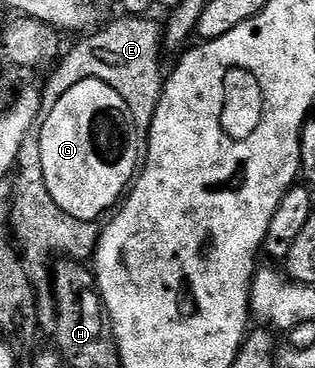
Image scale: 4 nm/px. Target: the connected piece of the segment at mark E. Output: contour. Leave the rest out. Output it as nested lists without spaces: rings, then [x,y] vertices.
[[[118,16],[115,22],[87,33],[83,37],[86,38],[83,42],[76,43],[70,51],[67,49],[57,65],[49,71],[51,74],[46,86],[41,87],[41,117],[46,118],[50,115],[52,108],[56,108],[57,102],[64,97],[64,92],[68,92],[68,88],[72,88],[72,84],[80,84],[80,80],[89,78],[100,80],[108,84],[108,88],[116,88],[116,92],[120,92],[120,100],[124,100],[128,108],[128,127],[130,126],[128,145],[133,150],[145,151],[146,140],[150,137],[150,125],[154,119],[156,98],[150,94],[138,94],[133,98],[126,86],[154,85],[158,88],[163,85],[162,70],[158,67],[158,42],[160,46],[164,34],[159,23],[157,26],[156,23],[149,22],[150,20],[146,16]]]

